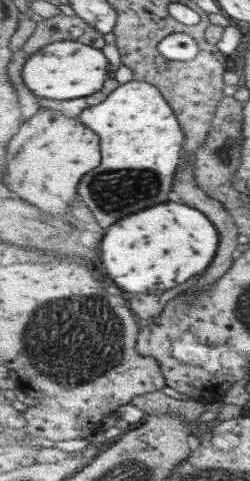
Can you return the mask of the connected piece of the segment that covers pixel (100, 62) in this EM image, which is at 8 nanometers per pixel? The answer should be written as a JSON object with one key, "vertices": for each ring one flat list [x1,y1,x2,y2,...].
{"vertices":[[68,40,49,43,37,53,33,53,31,58,27,59,20,77,25,80,27,88,37,94,37,98,41,96,47,100,75,100,99,92,108,78,108,71,109,60,101,49,81,41]]}

